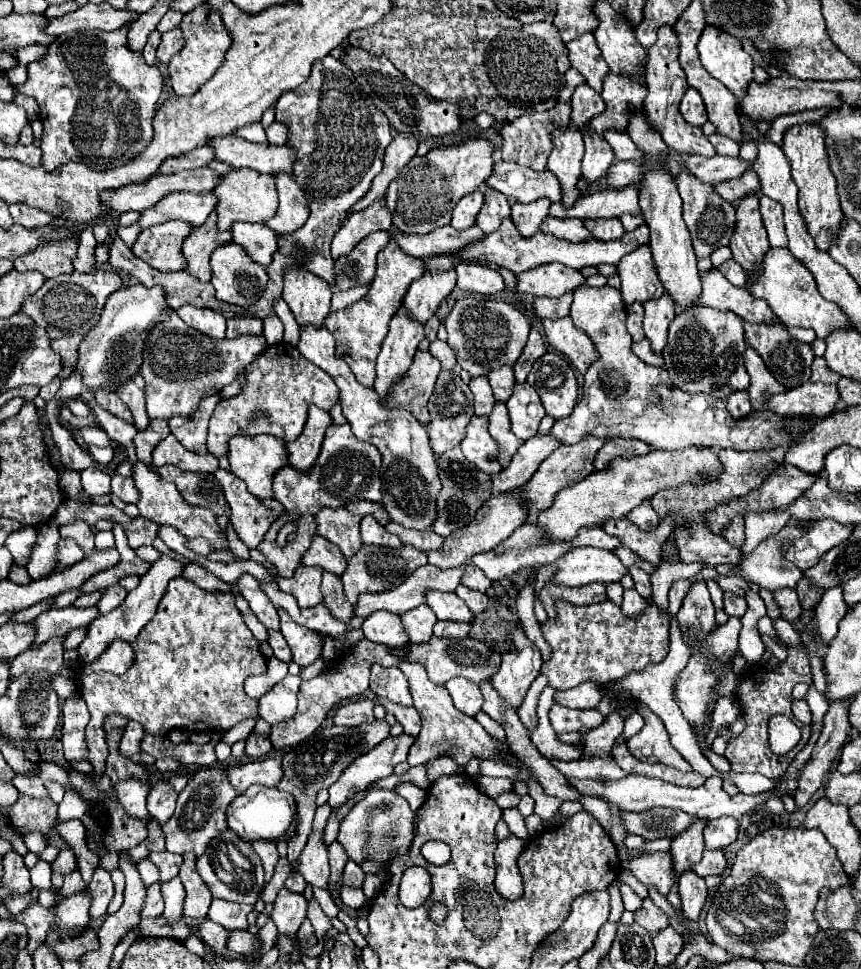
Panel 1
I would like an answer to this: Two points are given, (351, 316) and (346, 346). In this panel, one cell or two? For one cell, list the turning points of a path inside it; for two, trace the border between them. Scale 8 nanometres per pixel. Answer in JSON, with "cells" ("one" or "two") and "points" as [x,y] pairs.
{"cells":"one","points":[[352,331]]}

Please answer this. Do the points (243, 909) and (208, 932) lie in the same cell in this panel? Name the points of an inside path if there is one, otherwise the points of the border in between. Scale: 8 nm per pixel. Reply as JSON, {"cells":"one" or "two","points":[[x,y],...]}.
{"cells":"two","points":[[207,917],[209,917],[213,922],[221,924],[221,926],[224,926],[227,930],[230,931]]}

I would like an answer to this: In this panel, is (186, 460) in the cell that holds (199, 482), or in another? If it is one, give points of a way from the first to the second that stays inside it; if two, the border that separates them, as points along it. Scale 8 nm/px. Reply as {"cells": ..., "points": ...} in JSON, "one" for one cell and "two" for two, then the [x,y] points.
{"cells":"two","points":[[158,469],[161,466],[164,466],[165,464],[173,464],[173,466],[178,466],[181,470],[186,470],[189,472],[212,473]]}

